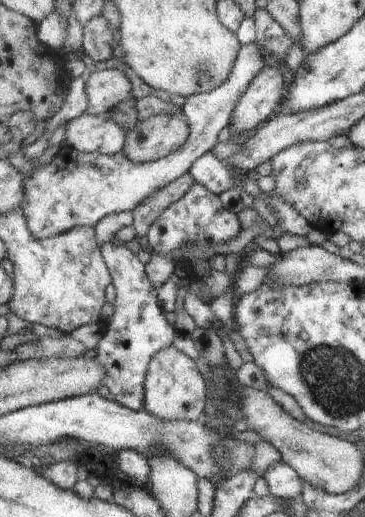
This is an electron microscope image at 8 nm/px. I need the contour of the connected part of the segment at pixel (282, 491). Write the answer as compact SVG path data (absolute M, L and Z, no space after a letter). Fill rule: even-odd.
M280 461L275 467L268 468L261 477L268 486L269 494L277 499L284 501L300 496L302 481L291 465Z

